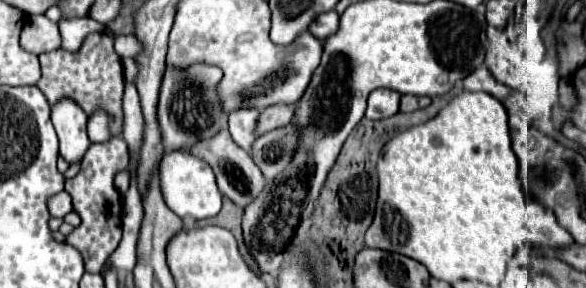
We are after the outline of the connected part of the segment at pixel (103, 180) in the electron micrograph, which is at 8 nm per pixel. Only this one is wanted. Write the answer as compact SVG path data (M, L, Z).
M113 137L108 142L100 142L100 144L91 144L86 152L86 156L82 158L82 166L80 166L80 172L72 178L72 180L66 180L66 192L72 196L72 202L74 202L74 210L78 214L82 214L82 224L78 228L72 230L72 234L66 236L66 244L74 246L82 258L84 258L84 270L86 272L100 272L102 266L106 264L108 256L116 250L116 246L120 244L120 238L122 238L122 226L121 215L122 205L120 204L121 195L116 192L114 187L114 176L124 170L128 166L128 146L121 137Z

